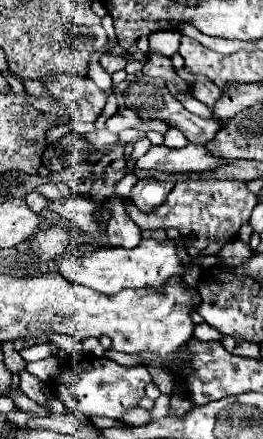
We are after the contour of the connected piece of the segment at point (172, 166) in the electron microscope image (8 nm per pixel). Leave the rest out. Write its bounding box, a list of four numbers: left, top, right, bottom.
[135,144,225,172]

